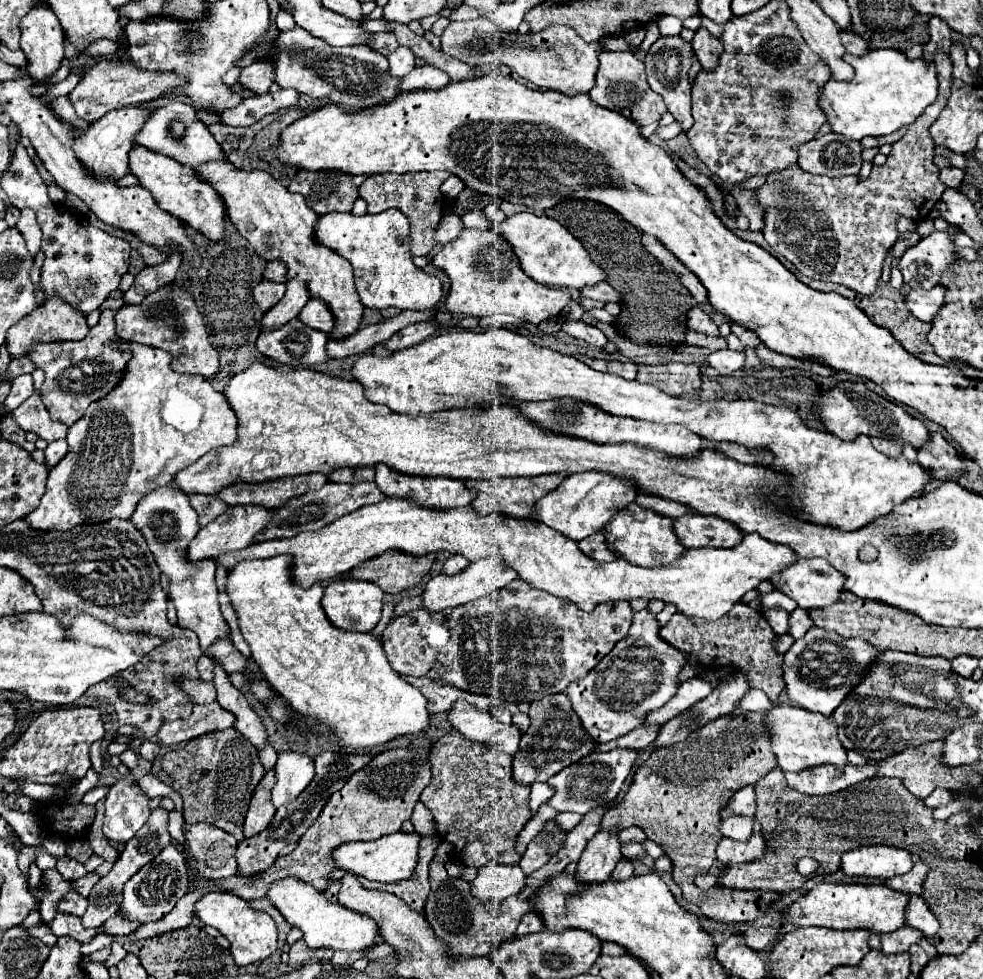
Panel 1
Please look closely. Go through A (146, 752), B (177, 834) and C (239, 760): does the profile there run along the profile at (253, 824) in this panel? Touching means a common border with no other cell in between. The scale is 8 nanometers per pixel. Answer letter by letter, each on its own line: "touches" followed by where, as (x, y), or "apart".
A: apart
B: apart
C: touches (248, 805)

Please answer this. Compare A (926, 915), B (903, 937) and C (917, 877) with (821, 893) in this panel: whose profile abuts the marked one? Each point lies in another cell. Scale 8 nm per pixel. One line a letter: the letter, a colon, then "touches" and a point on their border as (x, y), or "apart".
A: touches (906, 909)
B: touches (894, 930)
C: touches (895, 890)

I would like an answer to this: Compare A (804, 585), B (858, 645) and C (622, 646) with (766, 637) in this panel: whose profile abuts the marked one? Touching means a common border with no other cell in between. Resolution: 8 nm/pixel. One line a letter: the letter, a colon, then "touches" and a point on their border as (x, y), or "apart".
A: apart
B: touches (782, 673)
C: touches (671, 644)

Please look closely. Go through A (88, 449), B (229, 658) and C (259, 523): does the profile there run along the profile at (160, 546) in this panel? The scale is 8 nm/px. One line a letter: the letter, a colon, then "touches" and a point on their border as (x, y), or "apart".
A: touches (147, 494)
B: touches (216, 641)
C: touches (187, 549)

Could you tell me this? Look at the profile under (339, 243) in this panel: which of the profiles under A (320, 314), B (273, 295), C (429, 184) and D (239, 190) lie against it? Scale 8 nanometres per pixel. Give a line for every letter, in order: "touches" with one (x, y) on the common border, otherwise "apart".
A: apart
B: apart
C: touches (407, 220)
D: touches (340, 256)

